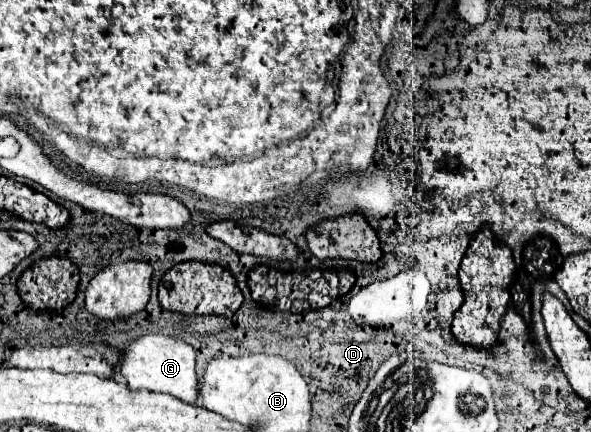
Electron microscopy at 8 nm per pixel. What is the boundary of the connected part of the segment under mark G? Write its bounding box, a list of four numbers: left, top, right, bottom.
[120,333,196,403]

